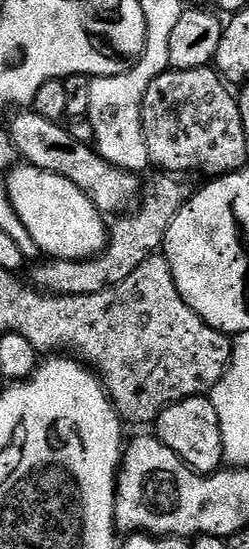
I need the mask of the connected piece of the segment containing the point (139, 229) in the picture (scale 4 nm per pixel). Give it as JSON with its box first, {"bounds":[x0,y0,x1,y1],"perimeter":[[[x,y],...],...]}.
{"bounds":[29,174,192,296],"perimeter":[[[154,174],[150,180],[150,185],[145,185],[140,199],[137,201],[135,210],[127,211],[119,215],[115,224],[111,223],[108,228],[108,243],[105,248],[96,256],[88,260],[55,260],[53,258],[43,259],[43,264],[38,264],[30,272],[29,283],[37,288],[39,292],[49,292],[52,296],[79,296],[80,294],[100,294],[100,290],[115,288],[128,274],[132,274],[150,256],[155,255],[161,249],[164,238],[168,234],[168,226],[172,226],[172,218],[186,205],[186,201],[192,195],[192,188],[185,184],[185,179],[179,178],[174,174]]]}

